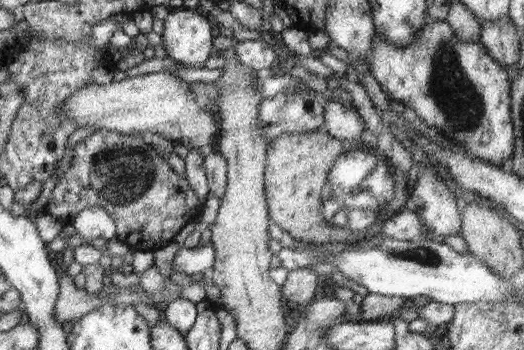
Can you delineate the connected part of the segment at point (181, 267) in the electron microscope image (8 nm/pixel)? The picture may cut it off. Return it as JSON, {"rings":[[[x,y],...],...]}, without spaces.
{"rings":[[[213,244],[188,248],[180,247],[173,259],[173,269],[177,273],[185,273],[191,276],[193,273],[204,273],[212,270],[215,261],[215,250]]]}

